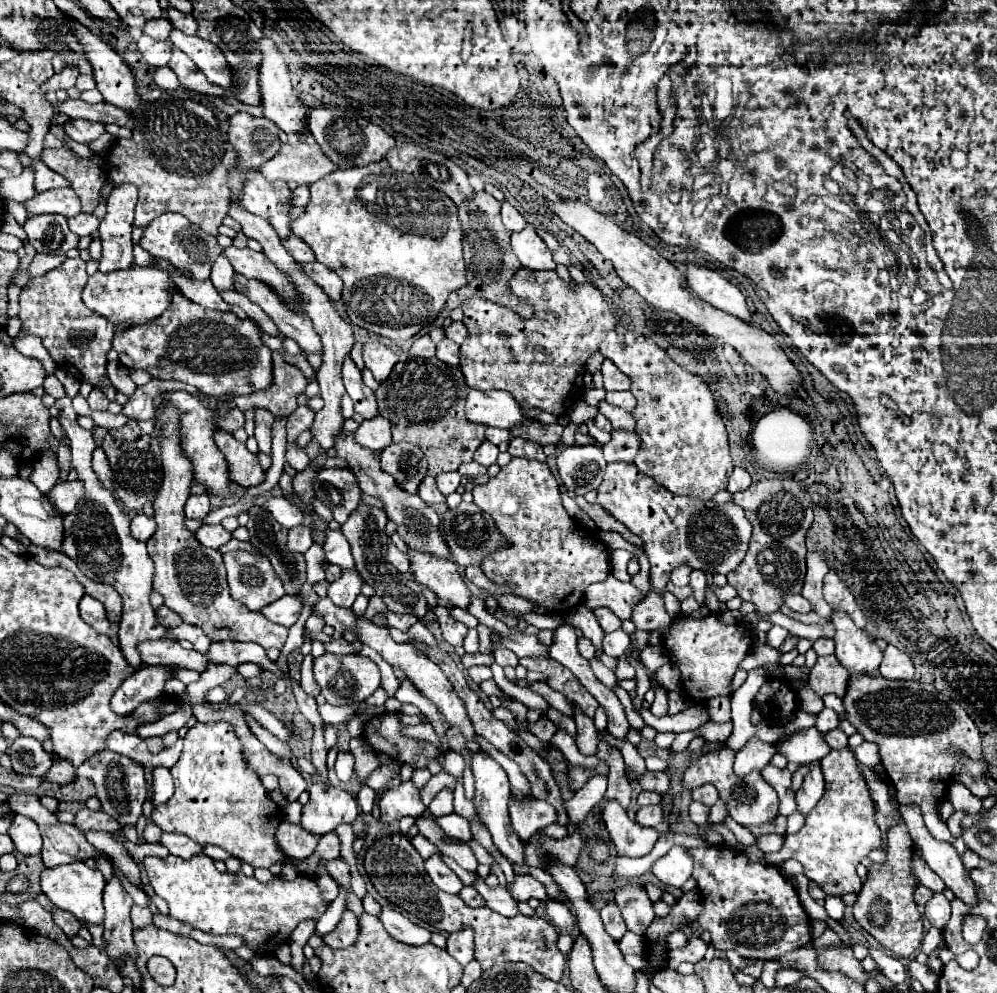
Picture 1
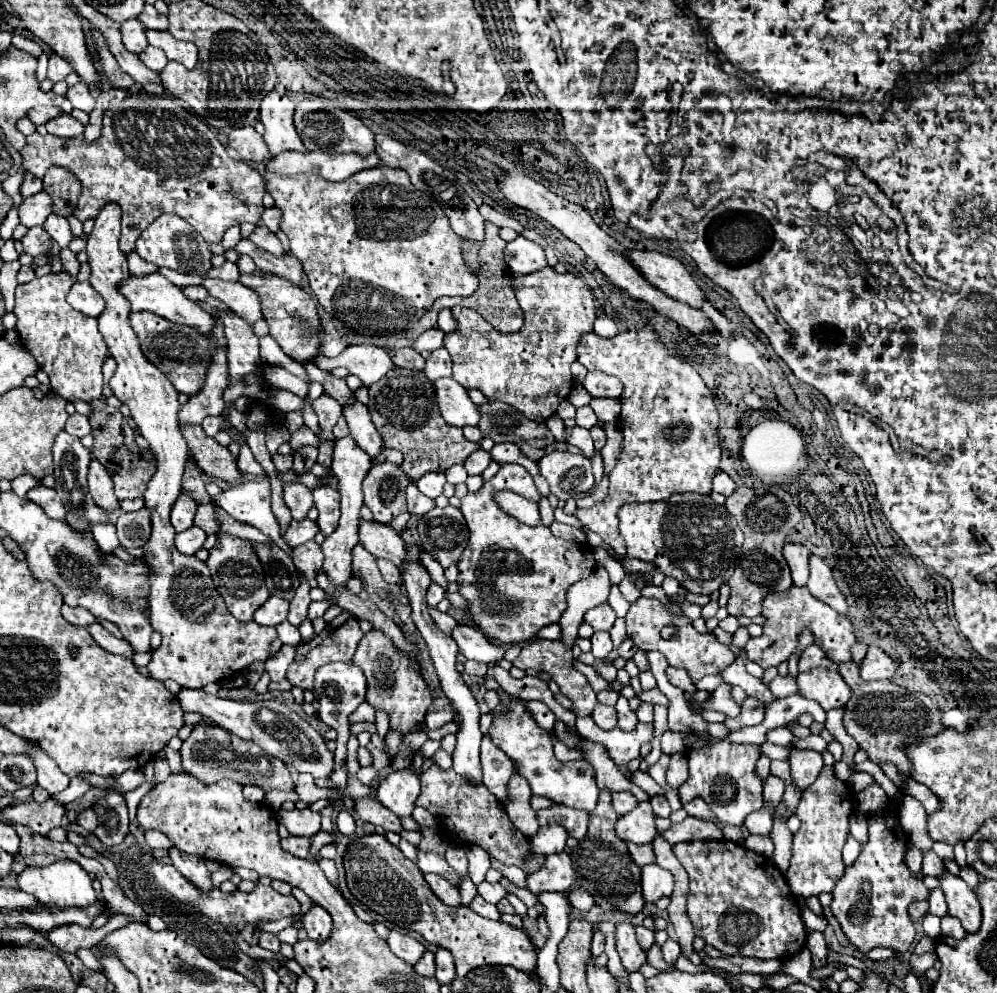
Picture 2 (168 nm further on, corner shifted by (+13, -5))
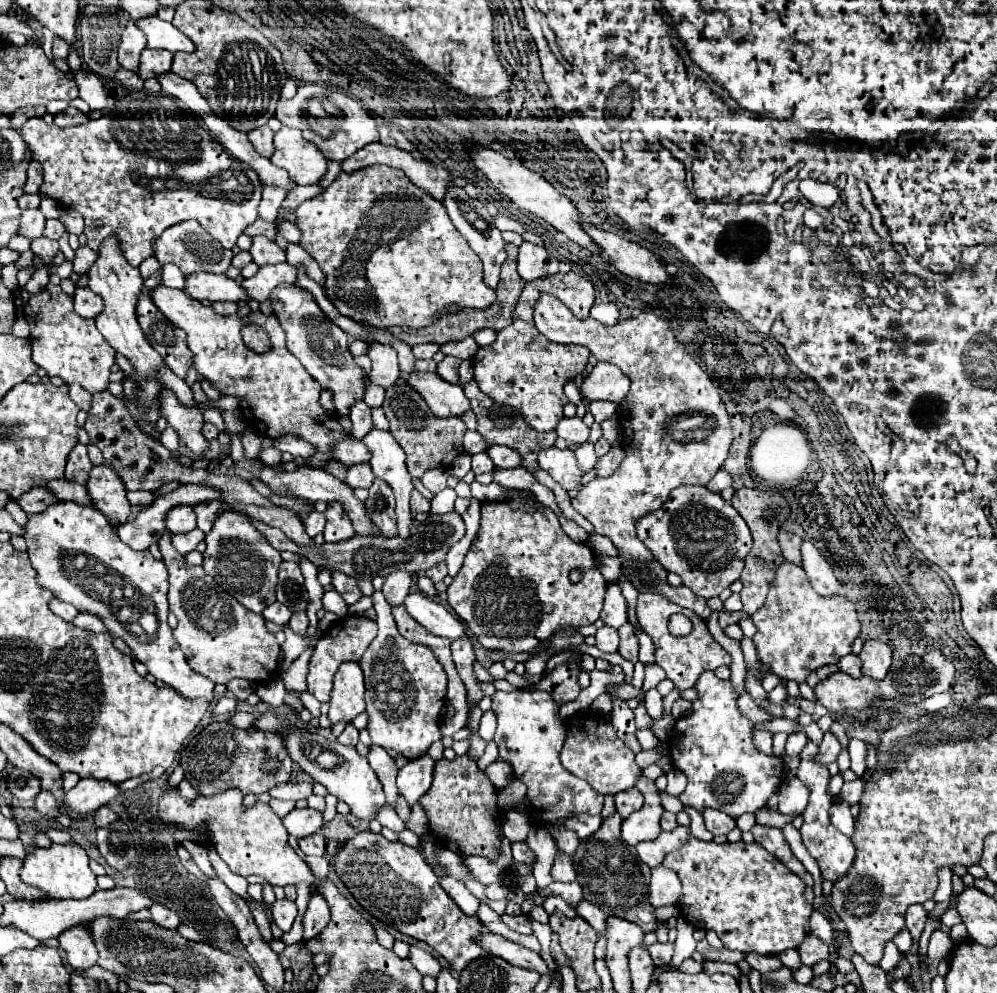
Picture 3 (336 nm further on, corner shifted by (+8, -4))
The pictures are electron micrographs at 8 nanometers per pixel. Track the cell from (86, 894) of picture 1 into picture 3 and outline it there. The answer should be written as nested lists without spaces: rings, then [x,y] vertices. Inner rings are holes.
[[[54,843],[48,849],[34,849],[30,855],[26,855],[24,865],[20,869],[20,879],[26,885],[44,891],[50,899],[86,899],[98,889],[96,875],[92,873],[88,863],[90,859],[78,843],[68,843],[68,845]]]

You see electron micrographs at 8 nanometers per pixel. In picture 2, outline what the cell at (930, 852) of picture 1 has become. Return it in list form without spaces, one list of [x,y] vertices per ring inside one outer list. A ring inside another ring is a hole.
[[[945,872],[939,880],[941,880],[941,888],[945,892],[945,898],[947,898],[949,914],[959,918],[963,928],[969,934],[979,932],[979,928],[981,928],[981,906],[977,902],[975,892],[961,878],[953,876],[951,872]]]

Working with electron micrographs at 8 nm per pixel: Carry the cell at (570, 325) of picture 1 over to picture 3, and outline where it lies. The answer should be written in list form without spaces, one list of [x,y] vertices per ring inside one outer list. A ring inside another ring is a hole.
[[[574,271],[564,273],[564,277],[558,277],[558,273],[554,273],[536,281],[528,281],[516,305],[512,325],[498,331],[494,343],[476,351],[476,355],[472,357],[472,369],[482,393],[498,403],[516,407],[526,417],[526,423],[536,431],[552,431],[558,425],[558,415],[562,415],[562,409],[568,403],[564,395],[564,385],[586,369],[590,353],[578,345],[552,343],[538,333],[532,313],[534,303],[542,297],[542,293],[550,293],[564,301],[566,307],[570,307],[572,315],[588,317],[596,299],[592,283]]]

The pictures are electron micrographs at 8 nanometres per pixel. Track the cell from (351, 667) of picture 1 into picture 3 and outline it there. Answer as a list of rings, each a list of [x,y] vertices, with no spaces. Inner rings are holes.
[[[342,663],[330,695],[330,723],[350,723],[364,711],[364,677],[358,663]]]

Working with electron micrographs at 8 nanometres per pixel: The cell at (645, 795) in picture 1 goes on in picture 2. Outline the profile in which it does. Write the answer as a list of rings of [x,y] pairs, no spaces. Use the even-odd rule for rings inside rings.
[[[615,792],[615,794],[613,794],[613,806],[615,806],[615,812],[617,812],[619,816],[627,814],[627,812],[633,810],[637,804],[639,804],[639,802],[637,802],[637,798],[635,798],[631,792]]]

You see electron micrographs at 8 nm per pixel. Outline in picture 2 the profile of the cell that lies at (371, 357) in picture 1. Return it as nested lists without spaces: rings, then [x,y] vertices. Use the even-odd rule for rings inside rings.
[[[347,346],[345,352],[341,352],[339,356],[321,356],[319,360],[315,360],[315,364],[323,370],[347,368],[351,374],[359,376],[365,386],[371,386],[373,382],[381,380],[393,368],[391,356],[377,346]]]

